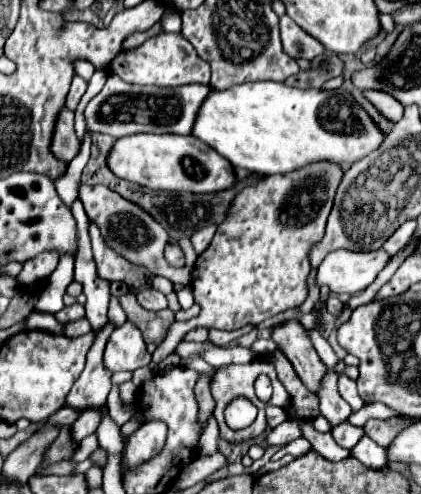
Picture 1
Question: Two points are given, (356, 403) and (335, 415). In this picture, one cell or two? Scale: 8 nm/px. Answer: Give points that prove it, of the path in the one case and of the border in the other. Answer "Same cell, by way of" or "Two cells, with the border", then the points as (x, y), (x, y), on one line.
Two cells, with the border (339, 376), (337, 380), (338, 393), (350, 405), (353, 412)

